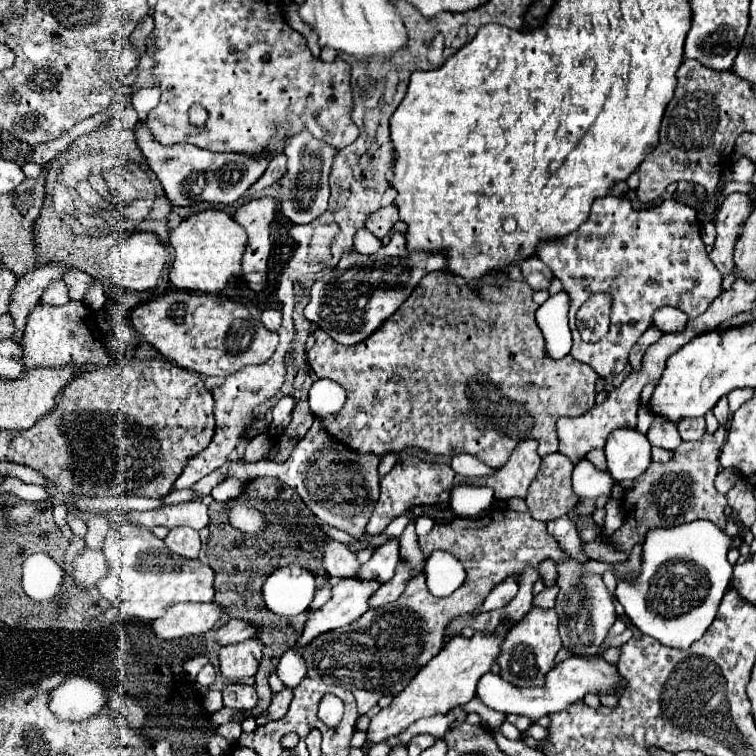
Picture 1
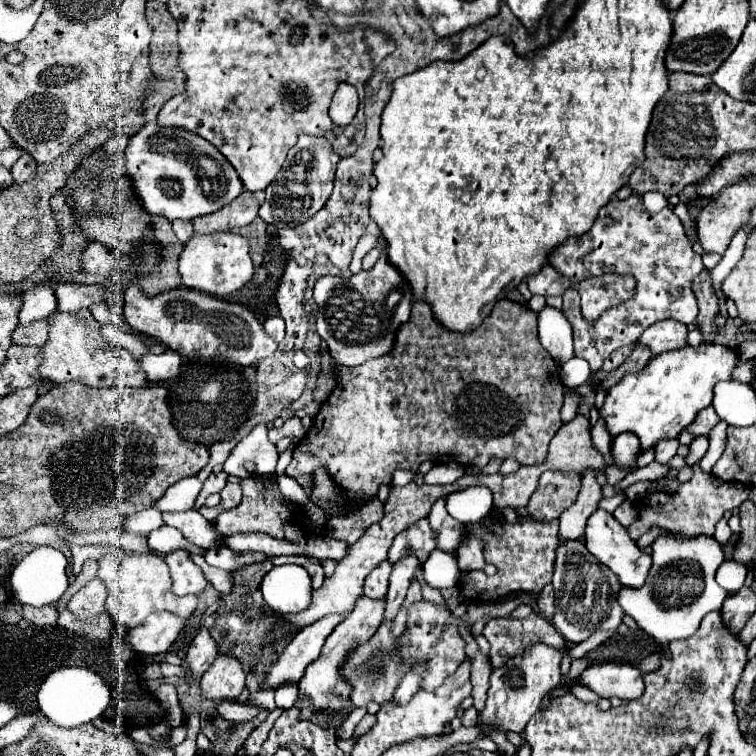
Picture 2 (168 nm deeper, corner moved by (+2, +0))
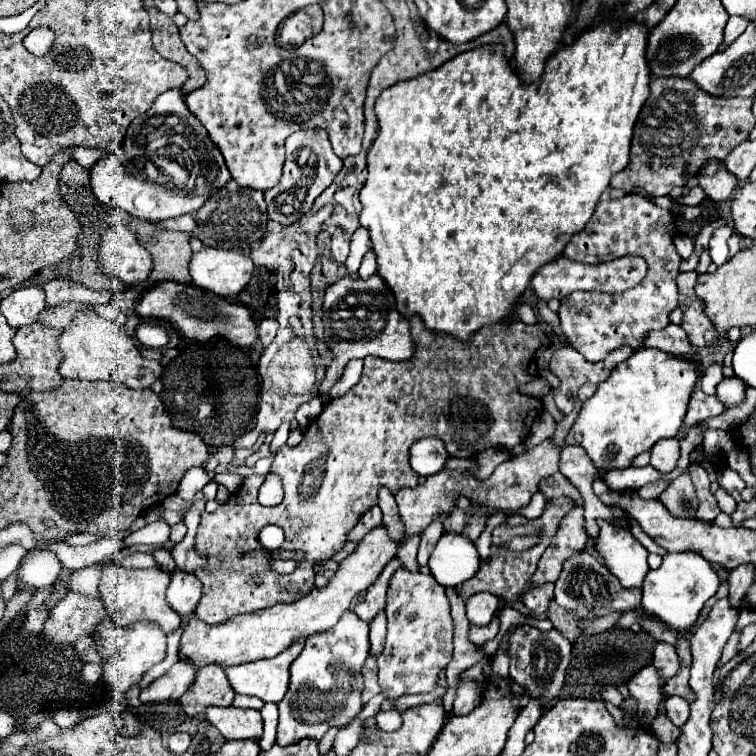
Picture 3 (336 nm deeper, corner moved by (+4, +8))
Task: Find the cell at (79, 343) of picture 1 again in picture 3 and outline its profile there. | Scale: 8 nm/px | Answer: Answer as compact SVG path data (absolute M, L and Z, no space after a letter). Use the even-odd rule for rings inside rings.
M80 313L74 325L62 331L60 351L64 353L60 375L66 379L108 379L122 383L128 389L148 389L162 375L162 365L158 361L144 359L124 327L118 329L114 321L108 321L96 313Z

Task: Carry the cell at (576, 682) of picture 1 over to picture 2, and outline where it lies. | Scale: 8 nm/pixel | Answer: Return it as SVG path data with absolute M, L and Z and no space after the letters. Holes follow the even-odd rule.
M594 663L576 677L576 683L586 685L604 699L636 699L644 691L640 671L620 663Z

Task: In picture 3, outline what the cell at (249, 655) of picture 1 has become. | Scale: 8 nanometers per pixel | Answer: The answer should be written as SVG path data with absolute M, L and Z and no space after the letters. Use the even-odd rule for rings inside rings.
M206 665L198 669L194 683L178 703L188 717L198 717L206 707L230 707L232 697L234 691L230 691L224 669L218 665Z

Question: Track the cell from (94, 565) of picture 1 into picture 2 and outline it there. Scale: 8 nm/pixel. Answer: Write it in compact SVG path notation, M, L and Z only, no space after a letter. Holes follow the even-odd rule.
M97 572L92 581L88 581L78 593L72 595L68 607L78 619L92 619L106 611L104 603L106 603L106 589Z

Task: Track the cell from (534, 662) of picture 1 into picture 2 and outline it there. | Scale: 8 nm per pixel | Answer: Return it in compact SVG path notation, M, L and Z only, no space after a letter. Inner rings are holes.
M536 643L530 645L530 649L518 653L516 657L510 657L502 667L494 667L490 675L486 707L482 711L482 719L478 719L478 725L484 727L486 723L490 723L500 727L502 731L522 733L528 719L538 711L546 693L562 683L560 661L562 661L562 649Z

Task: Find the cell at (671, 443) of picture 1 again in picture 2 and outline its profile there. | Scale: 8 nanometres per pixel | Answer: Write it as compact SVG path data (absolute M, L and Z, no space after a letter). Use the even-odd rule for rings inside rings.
M664 439L664 441L656 443L656 447L654 447L654 451L656 451L656 461L662 463L662 465L668 463L668 461L676 455L678 445L680 445L678 439Z

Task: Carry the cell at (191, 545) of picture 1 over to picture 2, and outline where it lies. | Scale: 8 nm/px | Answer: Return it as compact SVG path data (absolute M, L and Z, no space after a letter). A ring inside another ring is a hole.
M176 549L172 553L166 553L164 561L170 567L170 575L174 581L172 591L176 595L188 595L188 593L200 595L204 591L208 581L202 569L192 561L192 555L186 549Z

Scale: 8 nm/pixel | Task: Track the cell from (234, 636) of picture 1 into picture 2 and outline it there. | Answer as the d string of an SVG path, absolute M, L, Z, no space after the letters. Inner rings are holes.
M202 627L194 637L186 655L186 665L192 669L192 679L200 677L218 655L220 655L220 645L210 637L208 629Z

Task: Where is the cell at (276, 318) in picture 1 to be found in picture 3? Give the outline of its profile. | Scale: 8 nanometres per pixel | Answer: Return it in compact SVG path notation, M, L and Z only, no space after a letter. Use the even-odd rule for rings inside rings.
M264 319L258 327L258 337L260 337L260 343L264 347L268 347L272 343L272 339L276 337L276 331L278 331L278 321L276 319Z

